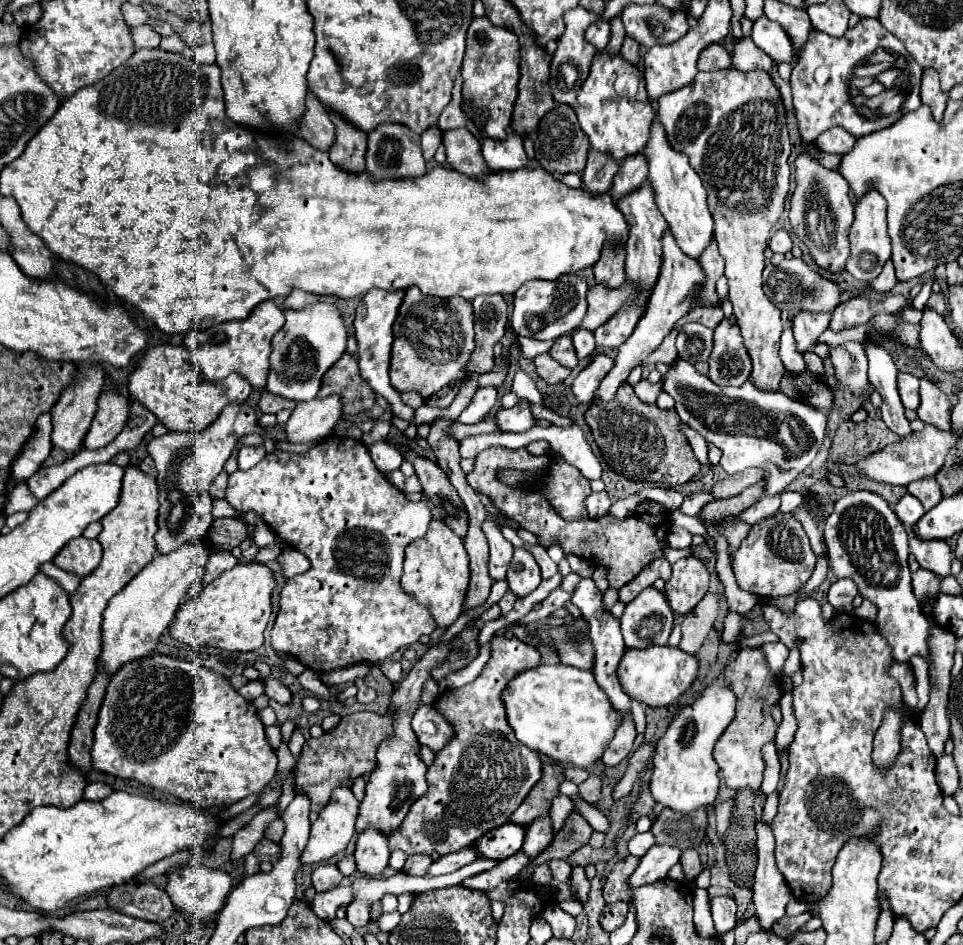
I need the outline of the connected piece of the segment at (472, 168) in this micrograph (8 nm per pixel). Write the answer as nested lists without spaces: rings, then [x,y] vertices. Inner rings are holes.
[[[467,128],[445,130],[443,146],[447,150],[447,162],[453,170],[459,170],[471,178],[479,178],[487,172],[485,160],[481,156],[481,144]]]

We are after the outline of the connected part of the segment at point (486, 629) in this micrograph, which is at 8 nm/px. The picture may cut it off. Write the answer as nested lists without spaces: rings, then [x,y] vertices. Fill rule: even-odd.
[[[499,618],[499,620],[495,620],[495,622],[487,622],[481,630],[479,630],[479,646],[483,646],[483,644],[487,644],[491,638],[493,638],[493,634],[497,632],[497,630],[501,630],[501,628],[505,628],[505,626],[509,626],[509,620],[507,618]]]

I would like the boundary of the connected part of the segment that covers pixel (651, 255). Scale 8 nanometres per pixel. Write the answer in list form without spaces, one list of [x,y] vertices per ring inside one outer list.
[[[643,184],[637,192],[625,196],[623,200],[617,202],[619,210],[623,212],[627,224],[629,224],[629,238],[627,238],[627,260],[625,260],[625,272],[627,276],[639,284],[643,300],[649,296],[651,288],[657,282],[659,276],[659,266],[661,266],[661,236],[667,228],[667,222],[663,220],[649,184]]]

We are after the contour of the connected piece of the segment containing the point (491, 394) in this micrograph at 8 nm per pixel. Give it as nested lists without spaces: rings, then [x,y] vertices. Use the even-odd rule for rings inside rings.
[[[485,386],[483,392],[477,392],[473,402],[461,412],[461,416],[459,416],[461,424],[477,424],[477,422],[481,422],[489,414],[489,410],[495,406],[497,398],[499,398],[499,388]]]

